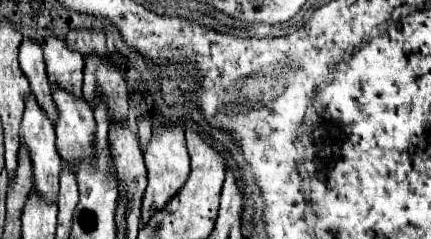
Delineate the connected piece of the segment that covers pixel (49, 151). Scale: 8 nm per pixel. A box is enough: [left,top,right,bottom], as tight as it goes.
[21,93,61,201]

